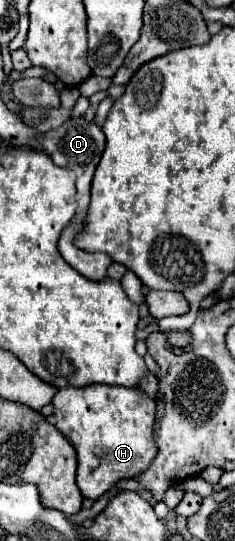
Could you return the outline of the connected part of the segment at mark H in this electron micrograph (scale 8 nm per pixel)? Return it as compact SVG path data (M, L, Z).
M87 386L87 390L63 388L53 398L55 428L77 450L77 486L85 498L97 500L123 478L143 474L157 450L153 424L157 404L143 390L123 390L121 386Z

